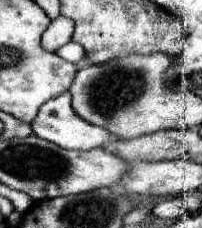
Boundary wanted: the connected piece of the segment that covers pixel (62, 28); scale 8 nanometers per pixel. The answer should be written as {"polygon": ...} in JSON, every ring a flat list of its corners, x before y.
{"polygon":[[58,17,44,31,42,47,50,53,56,53,62,45,66,45,72,39,72,33,74,33,74,21,68,17]]}

